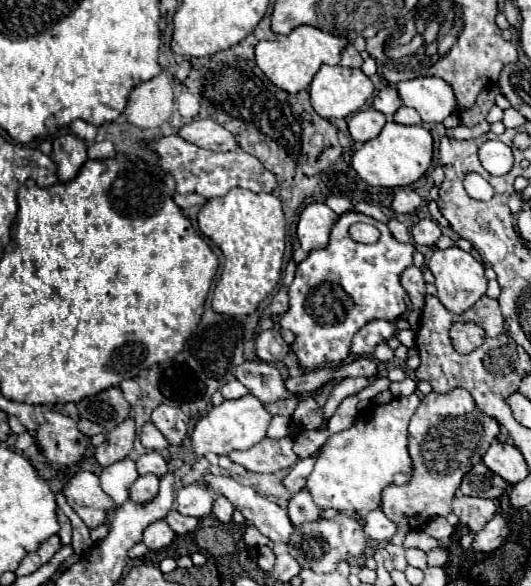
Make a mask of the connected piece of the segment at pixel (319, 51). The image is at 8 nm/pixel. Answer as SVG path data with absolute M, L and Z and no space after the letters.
M301 25L281 39L259 41L255 45L255 63L275 87L287 93L299 93L309 87L321 65L337 65L341 61L341 51L347 47L347 43L349 41L343 37L335 37L317 27Z

